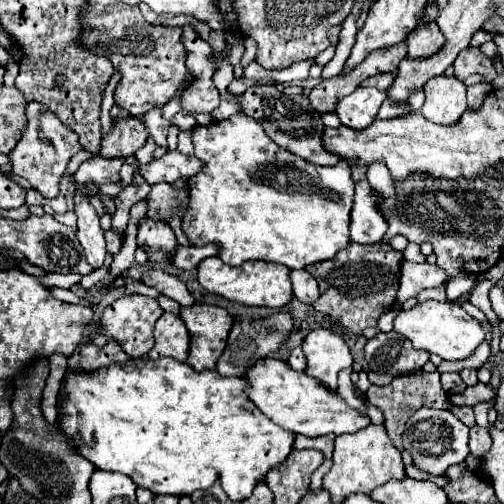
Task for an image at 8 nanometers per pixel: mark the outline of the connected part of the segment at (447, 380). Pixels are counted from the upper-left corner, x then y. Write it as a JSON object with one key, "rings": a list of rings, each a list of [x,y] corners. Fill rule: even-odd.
{"rings":[[[444,372],[440,380],[442,380],[442,388],[448,394],[462,394],[466,390],[466,384],[462,382],[460,374],[456,374],[456,372]]]}

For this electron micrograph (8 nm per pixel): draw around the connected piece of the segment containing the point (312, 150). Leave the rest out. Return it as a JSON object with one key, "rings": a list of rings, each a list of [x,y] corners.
{"rings":[[[252,86],[242,96],[242,112],[256,120],[264,120],[264,124],[270,124],[270,138],[278,146],[290,150],[292,154],[298,154],[300,158],[312,164],[324,164],[324,166],[338,164],[336,158],[332,158],[332,154],[324,154],[324,148],[320,146],[320,134],[324,130],[324,124],[320,120],[320,114],[312,110],[304,94],[284,96],[274,86]]]}

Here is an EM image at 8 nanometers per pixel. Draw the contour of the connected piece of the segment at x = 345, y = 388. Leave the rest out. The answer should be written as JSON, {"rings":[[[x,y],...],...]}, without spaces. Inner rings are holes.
{"rings":[[[344,368],[344,370],[338,374],[338,390],[340,390],[340,394],[346,398],[346,402],[348,402],[352,408],[356,408],[356,410],[360,410],[360,412],[366,412],[366,404],[364,404],[362,400],[356,400],[354,392],[352,392],[352,378],[350,378],[350,374],[352,374],[352,368]]]}

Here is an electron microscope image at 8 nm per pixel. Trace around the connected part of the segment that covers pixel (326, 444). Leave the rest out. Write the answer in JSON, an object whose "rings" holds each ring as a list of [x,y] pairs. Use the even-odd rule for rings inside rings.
{"rings":[[[334,434],[330,436],[320,436],[320,438],[304,438],[304,436],[298,436],[296,442],[300,442],[302,446],[300,448],[316,448],[324,454],[324,458],[332,458],[332,450],[334,450]]]}

